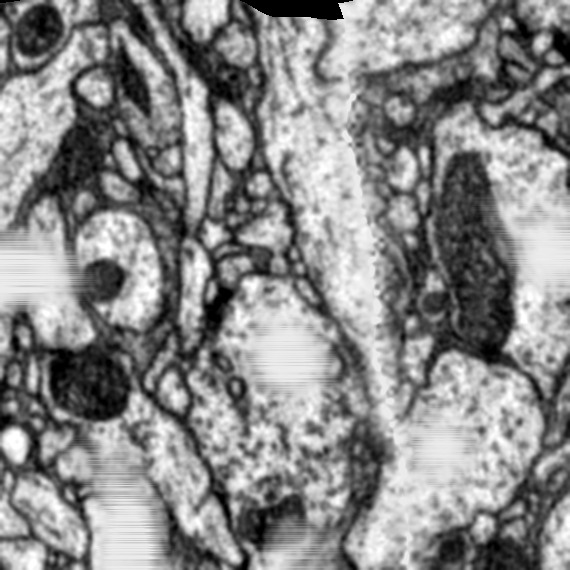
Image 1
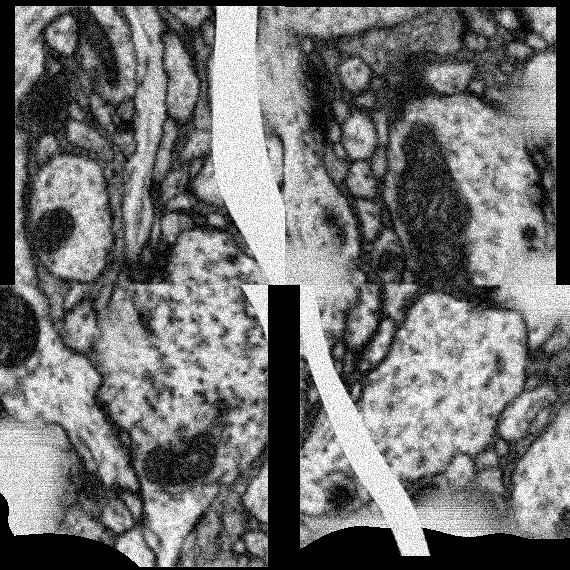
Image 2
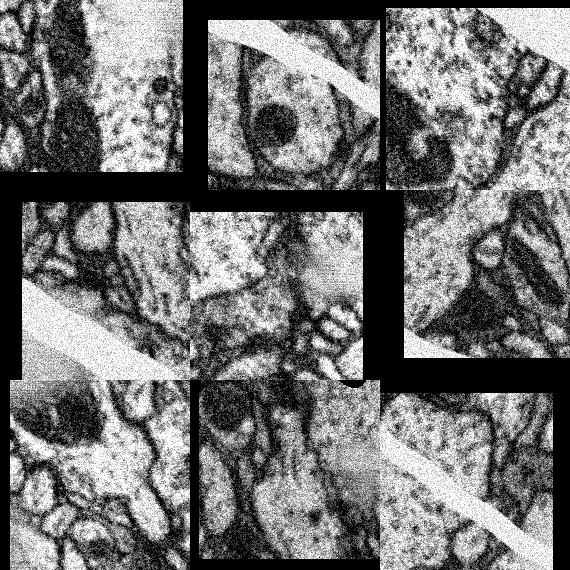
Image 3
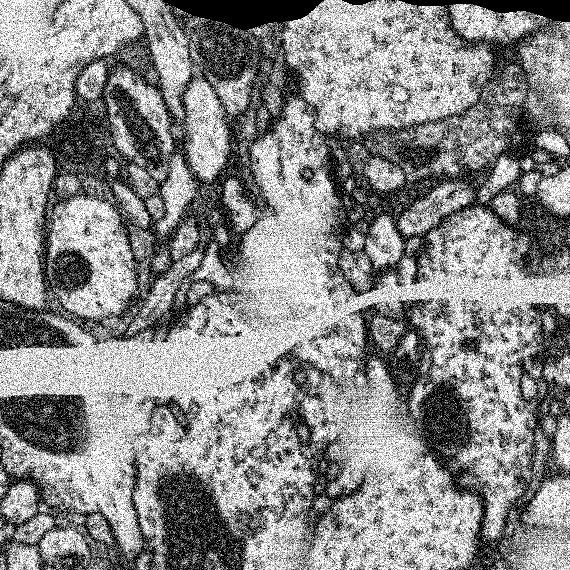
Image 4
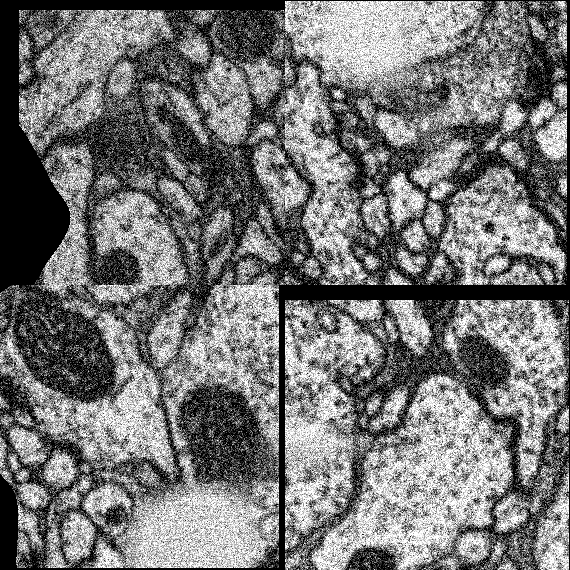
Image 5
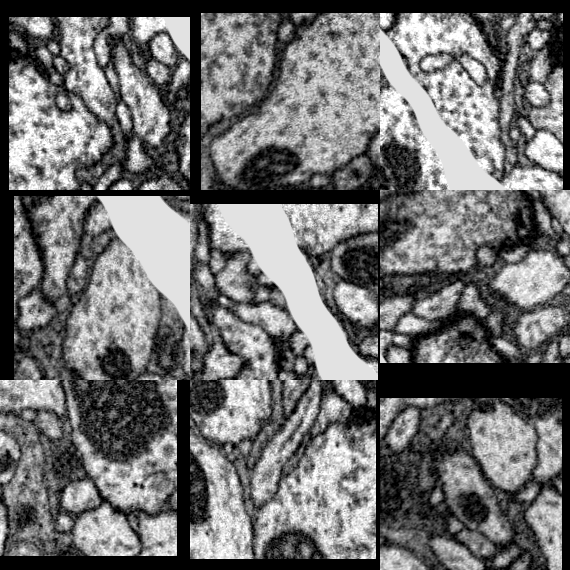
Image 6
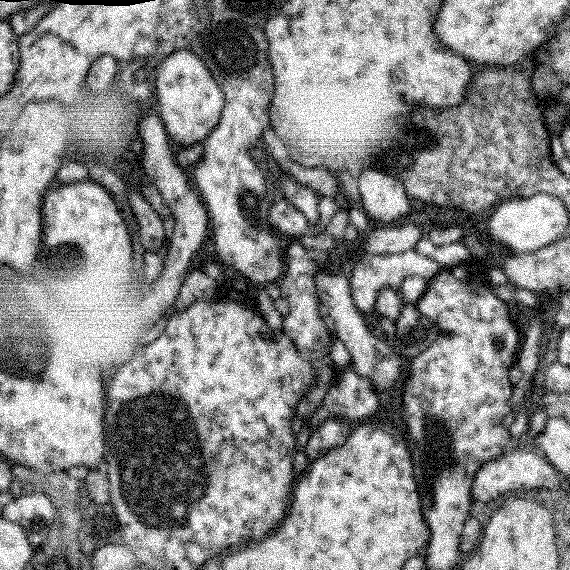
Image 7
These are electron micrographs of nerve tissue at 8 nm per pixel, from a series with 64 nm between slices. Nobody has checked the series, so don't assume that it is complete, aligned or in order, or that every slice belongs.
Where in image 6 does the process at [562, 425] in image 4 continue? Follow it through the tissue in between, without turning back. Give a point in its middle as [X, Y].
[547, 152]

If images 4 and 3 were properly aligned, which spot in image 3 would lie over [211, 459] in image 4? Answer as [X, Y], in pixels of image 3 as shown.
[410, 53]

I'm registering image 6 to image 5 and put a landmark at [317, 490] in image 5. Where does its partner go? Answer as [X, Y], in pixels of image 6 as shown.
[230, 82]

